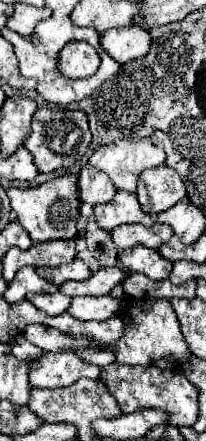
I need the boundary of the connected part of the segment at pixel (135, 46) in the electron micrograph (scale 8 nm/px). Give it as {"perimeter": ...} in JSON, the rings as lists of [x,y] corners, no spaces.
{"perimeter":[[[139,25],[109,29],[101,35],[101,47],[119,63],[127,63],[131,59],[147,55],[151,45],[151,35],[147,29]]]}

